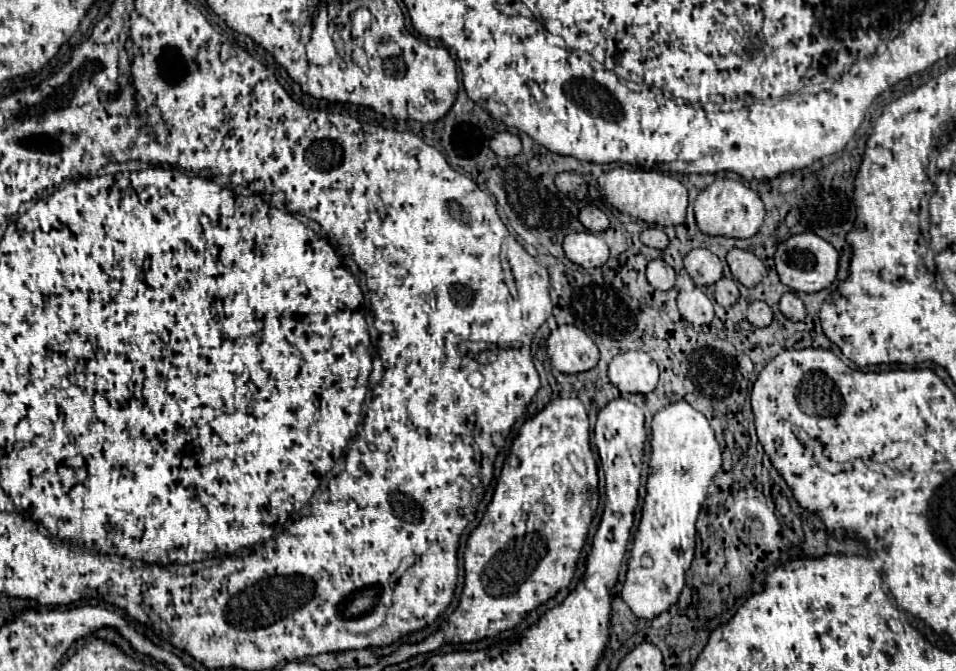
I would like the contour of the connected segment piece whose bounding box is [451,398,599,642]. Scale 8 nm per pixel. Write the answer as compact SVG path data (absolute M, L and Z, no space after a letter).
M555 398L521 426L507 456L509 464L519 468L503 468L483 520L467 540L463 596L451 614L457 642L477 642L511 630L531 610L569 586L599 504L590 435L588 414L577 398Z

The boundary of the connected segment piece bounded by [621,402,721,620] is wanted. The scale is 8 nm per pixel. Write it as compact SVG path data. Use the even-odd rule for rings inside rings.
M673 402L653 416L647 496L621 596L637 618L653 620L677 604L685 572L695 554L695 522L713 476L721 470L721 448L707 418L687 402Z

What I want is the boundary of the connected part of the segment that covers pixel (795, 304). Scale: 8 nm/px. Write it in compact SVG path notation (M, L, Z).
M787 292L787 294L781 296L781 300L779 300L779 310L783 312L783 316L787 316L789 320L795 320L795 322L799 322L799 320L803 320L803 318L807 316L805 304L803 304L801 298L799 298L797 294L793 294L793 292Z

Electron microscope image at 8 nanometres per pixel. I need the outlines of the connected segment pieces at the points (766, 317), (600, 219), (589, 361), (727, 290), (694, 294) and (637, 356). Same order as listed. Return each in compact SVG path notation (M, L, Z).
M755 300L755 302L751 302L749 308L747 308L747 320L749 320L753 326L757 326L757 328L765 328L765 326L771 324L773 312L771 312L771 308L769 308L765 302Z
M585 206L579 214L579 220L589 232L605 232L609 228L609 218L595 206Z
M559 326L547 340L551 366L563 374L579 374L597 366L599 348L577 326Z
M721 278L721 280L715 284L715 300L717 300L717 304L721 304L723 308L733 306L733 304L739 300L737 284L735 284L731 278Z
M699 288L681 290L677 296L677 306L681 316L693 326L703 326L713 320L713 304Z
M625 352L611 360L609 380L621 392L649 394L657 386L659 368L647 352Z

